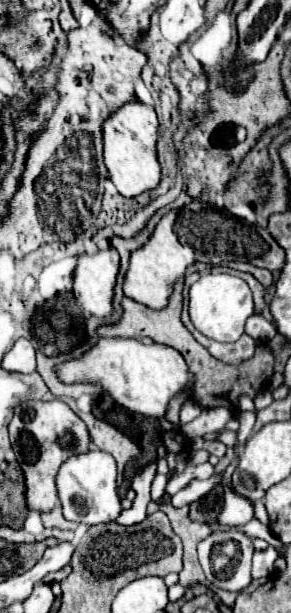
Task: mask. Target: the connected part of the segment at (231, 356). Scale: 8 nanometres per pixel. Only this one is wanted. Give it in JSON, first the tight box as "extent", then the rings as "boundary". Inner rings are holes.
{"extent":[192,329,256,365],"boundary":[[[192,329],[192,335],[204,347],[208,347],[208,351],[216,359],[220,359],[220,361],[224,361],[228,365],[240,365],[242,361],[250,359],[254,355],[254,349],[256,349],[256,341],[250,335],[246,335],[246,333],[238,341],[234,341],[234,343],[216,343],[216,341],[208,339],[206,335],[202,335],[198,329]]]}

